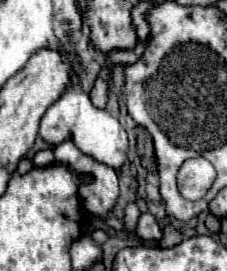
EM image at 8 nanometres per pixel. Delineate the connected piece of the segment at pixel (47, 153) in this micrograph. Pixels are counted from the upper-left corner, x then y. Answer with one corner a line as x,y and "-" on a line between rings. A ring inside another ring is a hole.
52,148
38,151
32,159
34,167
47,167
54,163
54,153

